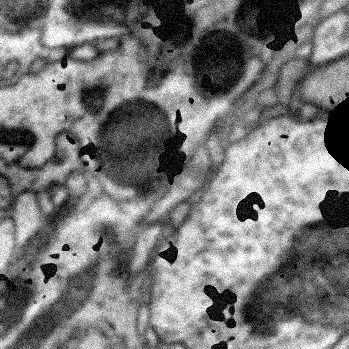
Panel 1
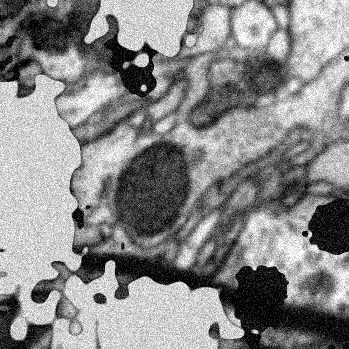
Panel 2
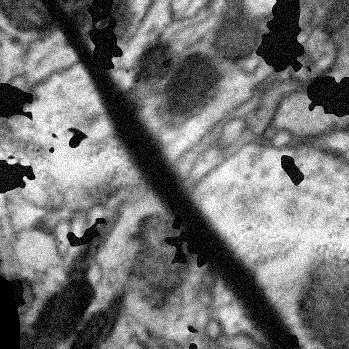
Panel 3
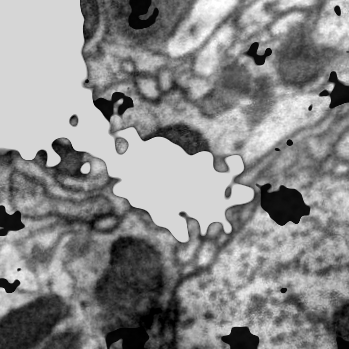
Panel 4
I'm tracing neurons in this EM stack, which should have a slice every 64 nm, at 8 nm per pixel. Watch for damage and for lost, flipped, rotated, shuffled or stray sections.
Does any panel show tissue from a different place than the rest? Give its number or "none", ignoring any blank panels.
none

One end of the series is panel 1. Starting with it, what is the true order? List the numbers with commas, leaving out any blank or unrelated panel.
1, 3, 4, 2

